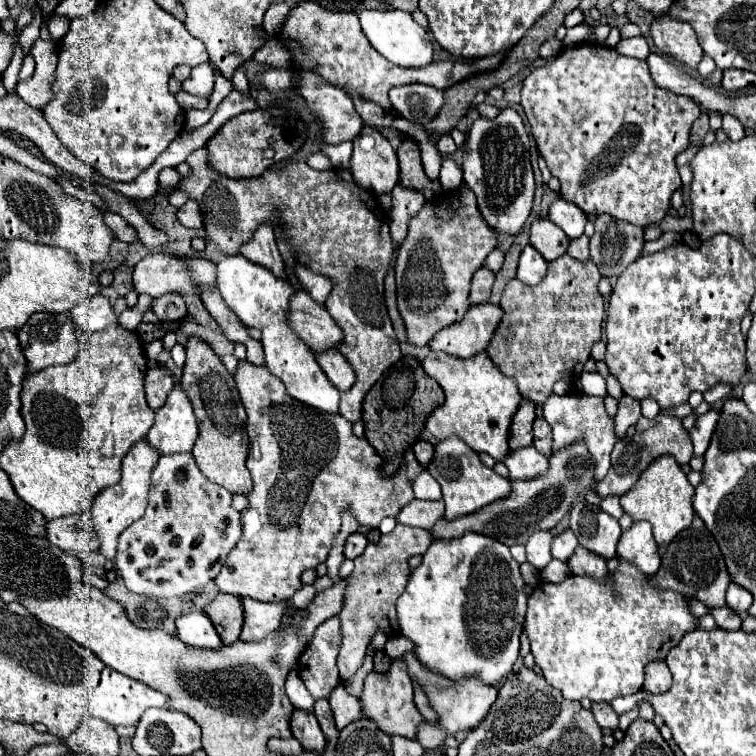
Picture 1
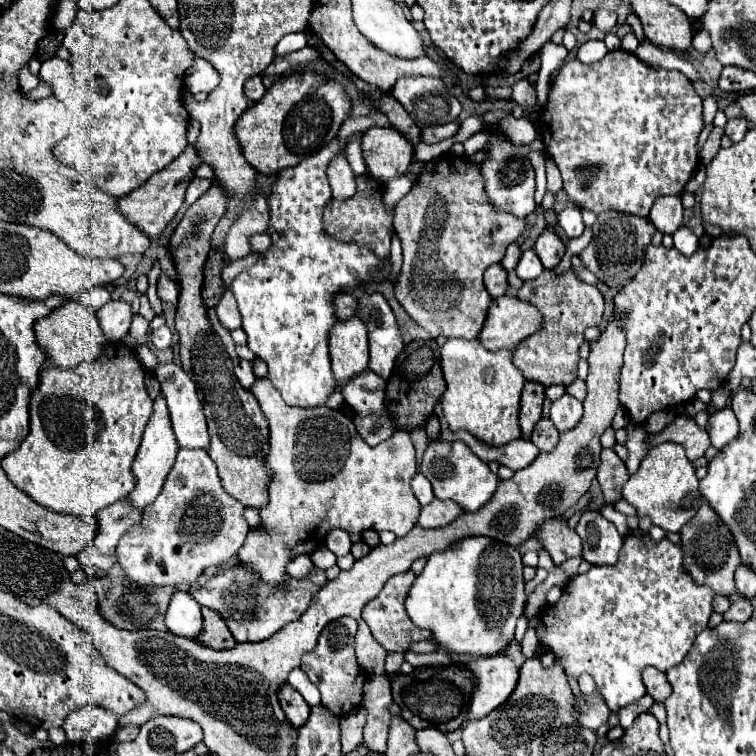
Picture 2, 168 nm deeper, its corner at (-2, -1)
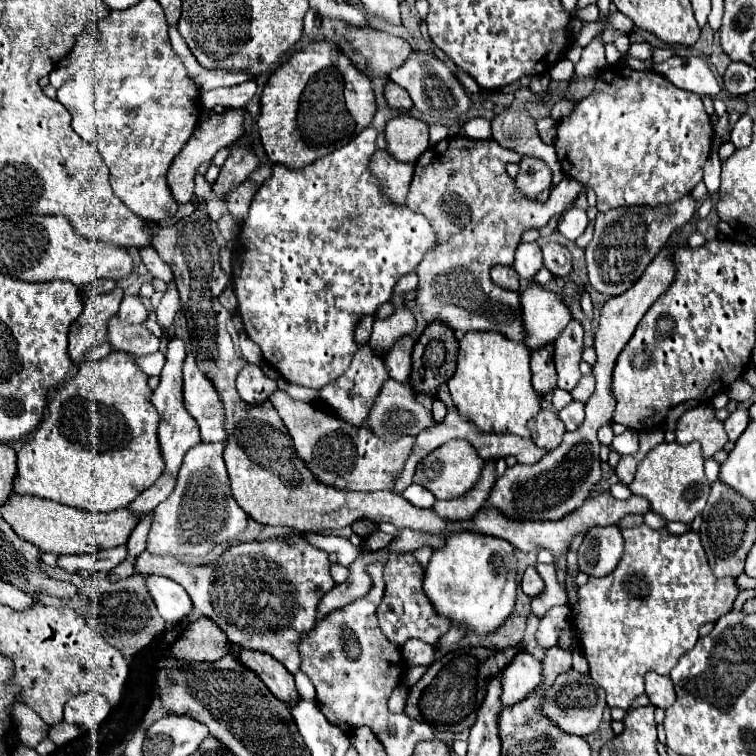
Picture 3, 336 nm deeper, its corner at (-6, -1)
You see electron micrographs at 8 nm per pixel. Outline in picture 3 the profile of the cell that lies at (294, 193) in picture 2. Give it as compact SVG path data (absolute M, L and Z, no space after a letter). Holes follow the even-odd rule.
M366 127L362 133L358 133L358 137L354 137L348 145L344 145L342 149L320 157L318 161L314 161L312 165L294 171L288 169L284 165L274 165L272 167L272 175L270 179L266 179L266 183L258 189L258 193L254 195L254 201L250 205L250 213L248 219L242 223L240 235L236 237L236 241L232 241L232 281L234 281L234 291L238 297L238 313L242 317L244 329L248 333L248 337L262 349L264 359L288 381L294 385L302 385L302 387L310 387L310 389L322 389L328 383L332 383L334 379L338 379L354 351L356 351L356 343L354 343L354 327L358 323L358 319L362 315L374 315L374 311L386 303L392 297L392 289L396 285L396 281L406 275L412 273L416 269L416 265L420 263L422 255L430 249L430 245L434 245L436 237L434 231L430 227L430 223L426 221L426 217L410 211L410 209L398 209L394 205L390 205L378 187L378 181L374 177L370 177L368 171L368 161L372 157L372 153L376 151L376 135L378 131L374 127Z

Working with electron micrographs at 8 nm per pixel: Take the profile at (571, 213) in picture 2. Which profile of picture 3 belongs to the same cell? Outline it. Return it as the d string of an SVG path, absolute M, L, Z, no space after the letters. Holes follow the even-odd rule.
M578 207L566 209L566 213L560 217L560 223L558 223L558 231L570 241L576 241L586 231L586 227L588 227L586 211Z

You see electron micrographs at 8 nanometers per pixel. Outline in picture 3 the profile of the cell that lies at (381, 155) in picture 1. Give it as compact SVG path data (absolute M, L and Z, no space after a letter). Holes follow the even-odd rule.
M400 115L386 123L386 151L402 163L416 163L416 159L430 147L428 125L422 119Z

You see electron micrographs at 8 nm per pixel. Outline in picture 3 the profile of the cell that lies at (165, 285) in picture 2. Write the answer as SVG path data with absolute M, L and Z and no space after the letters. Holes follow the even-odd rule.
M142 247L142 249L140 249L140 255L142 255L144 265L148 267L148 271L150 271L156 279L164 281L166 285L174 281L174 275L172 275L170 265L166 265L166 263L158 257L158 253L156 253L152 247Z

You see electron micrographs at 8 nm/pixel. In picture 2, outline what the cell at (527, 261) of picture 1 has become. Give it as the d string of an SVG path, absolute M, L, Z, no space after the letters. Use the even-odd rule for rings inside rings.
M528 249L522 253L518 265L516 265L516 273L522 281L530 281L532 277L538 277L544 271L538 255L534 253L534 249Z

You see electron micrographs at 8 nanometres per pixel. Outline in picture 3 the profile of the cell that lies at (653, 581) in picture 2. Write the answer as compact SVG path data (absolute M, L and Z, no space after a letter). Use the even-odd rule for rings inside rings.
M640 525L640 527L630 527L630 529L622 529L622 535L624 535L624 555L620 559L620 563L616 565L616 569L612 573L608 573L606 577L590 577L586 585L578 587L578 601L574 605L576 609L576 615L572 617L572 623L576 627L576 631L580 633L580 651L584 653L590 669L592 669L592 679L606 691L606 699L608 699L608 705L610 707L620 707L620 709L628 709L630 703L644 693L644 675L648 671L658 671L660 675L668 675L670 669L678 663L678 657L682 657L686 651L694 649L698 637L700 637L700 627L708 621L718 621L724 613L728 613L732 609L732 603L738 595L738 589L736 589L736 581L734 579L716 579L708 567L708 561L706 561L706 555L704 555L704 549L702 549L702 543L700 543L700 535L694 533L694 531L686 531L682 535L670 535L666 529L650 529L648 525Z

